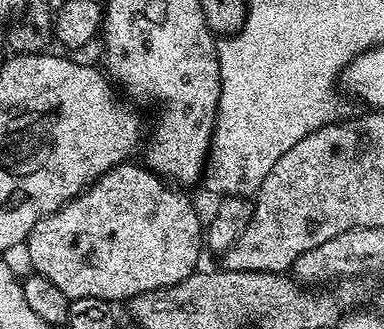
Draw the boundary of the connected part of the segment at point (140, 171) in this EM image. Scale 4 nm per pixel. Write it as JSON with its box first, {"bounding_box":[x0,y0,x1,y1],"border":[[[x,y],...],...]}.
{"bounding_box":[25,164,204,304],"border":[[[119,164],[108,171],[107,174],[95,178],[77,198],[73,198],[71,202],[58,207],[57,210],[40,219],[32,228],[30,237],[25,241],[26,247],[32,252],[34,270],[39,274],[43,274],[48,280],[52,280],[52,284],[56,284],[56,288],[60,288],[60,292],[64,292],[72,300],[76,298],[105,298],[107,302],[114,304],[117,303],[117,298],[129,300],[129,298],[140,292],[152,292],[153,290],[163,290],[166,286],[175,286],[176,283],[182,282],[189,274],[195,273],[197,266],[194,265],[197,264],[202,250],[204,251],[204,222],[202,226],[201,220],[198,219],[197,208],[190,203],[190,198],[186,195],[189,193],[183,192],[171,185],[169,181],[159,178],[153,170],[147,170],[145,165],[130,165]]]}

